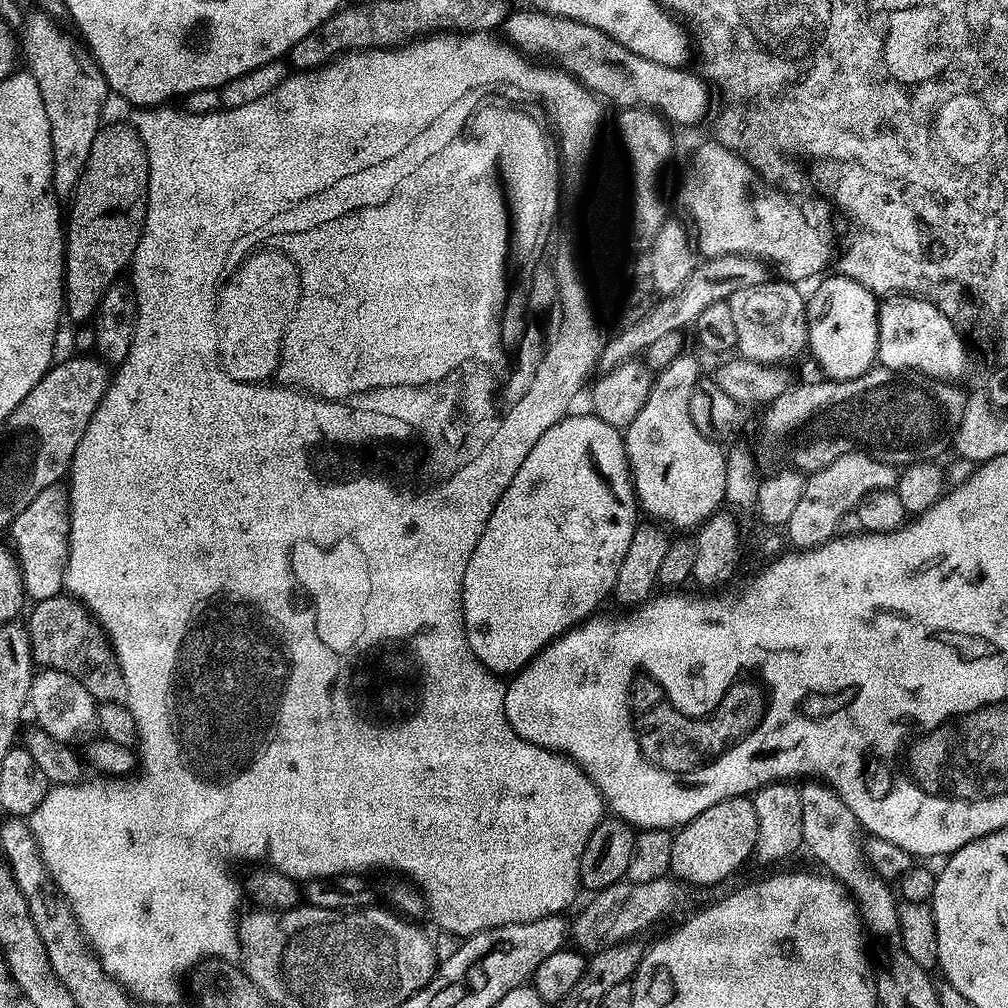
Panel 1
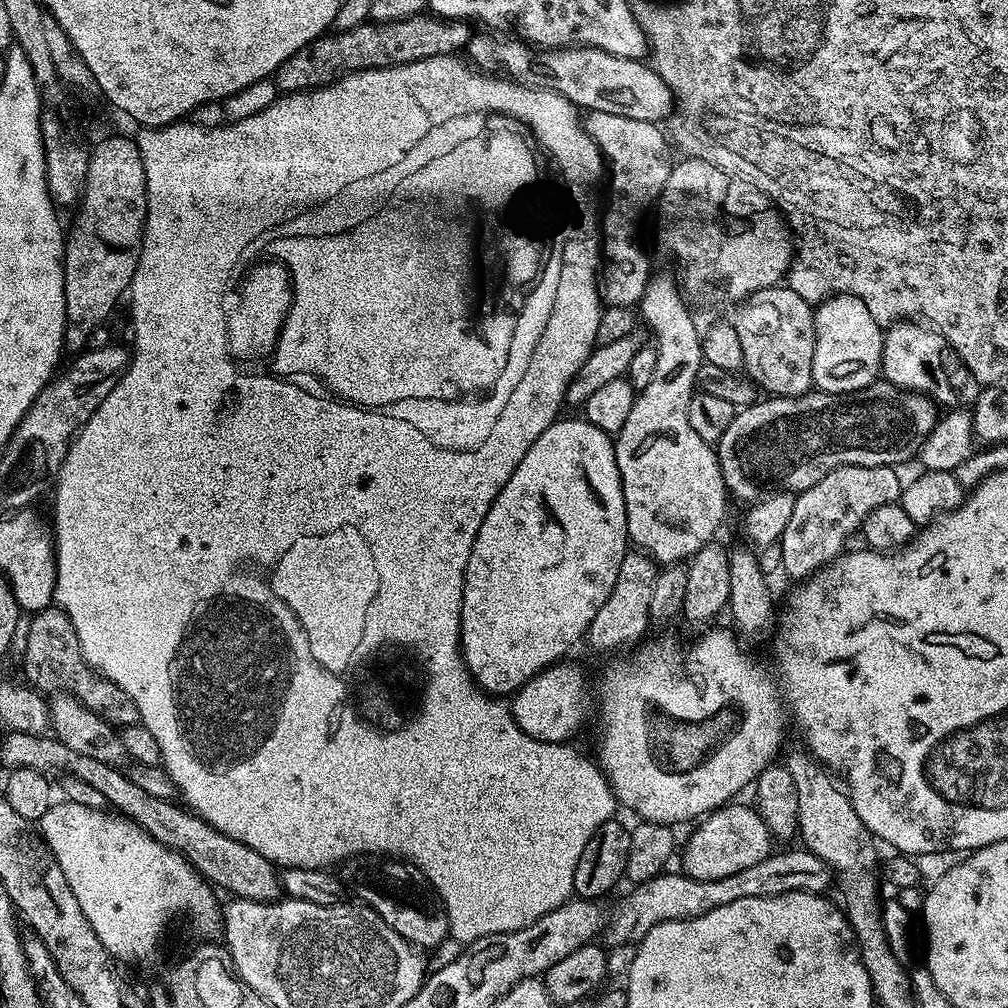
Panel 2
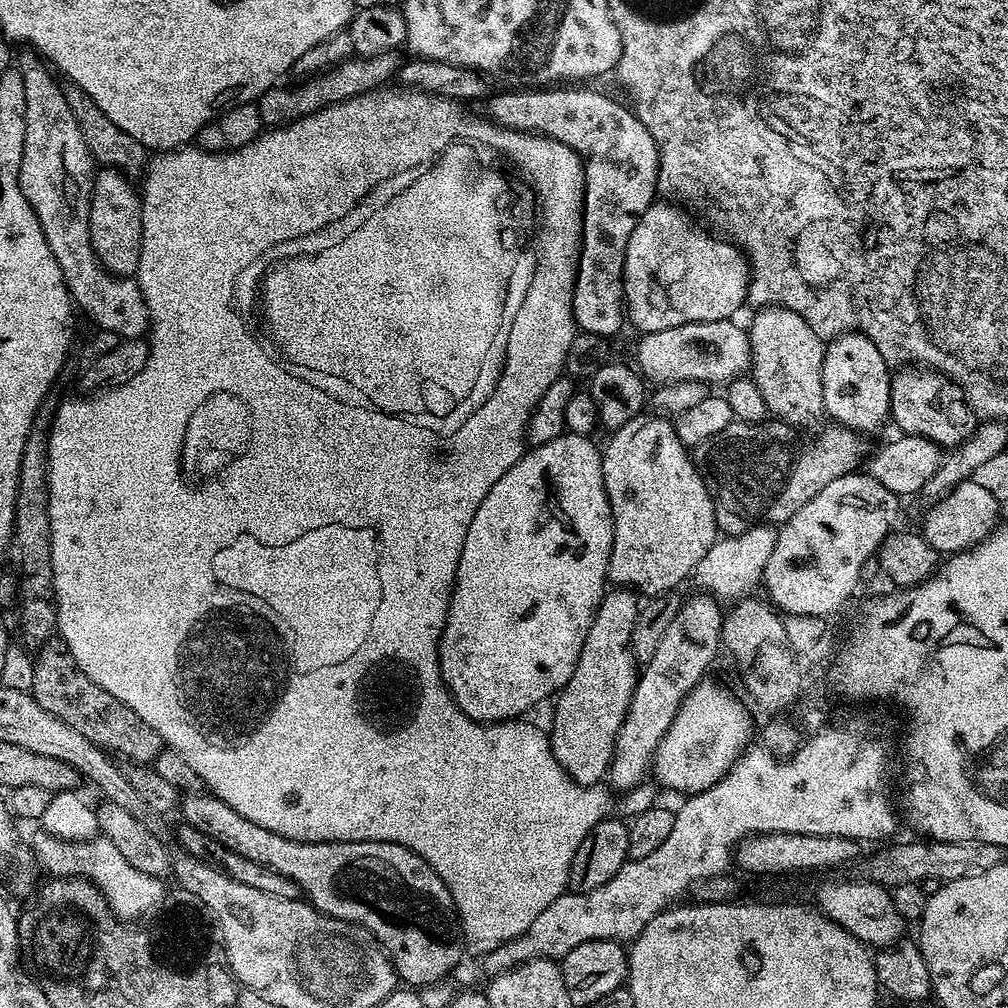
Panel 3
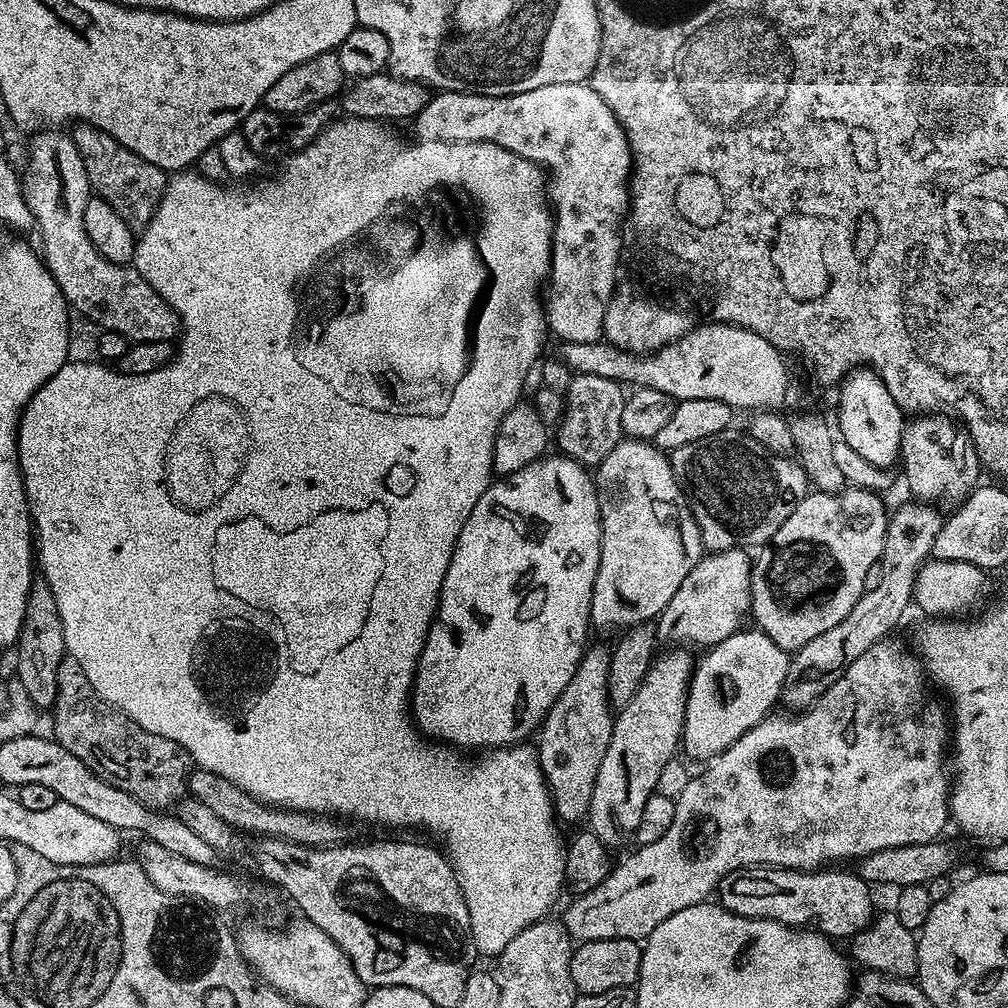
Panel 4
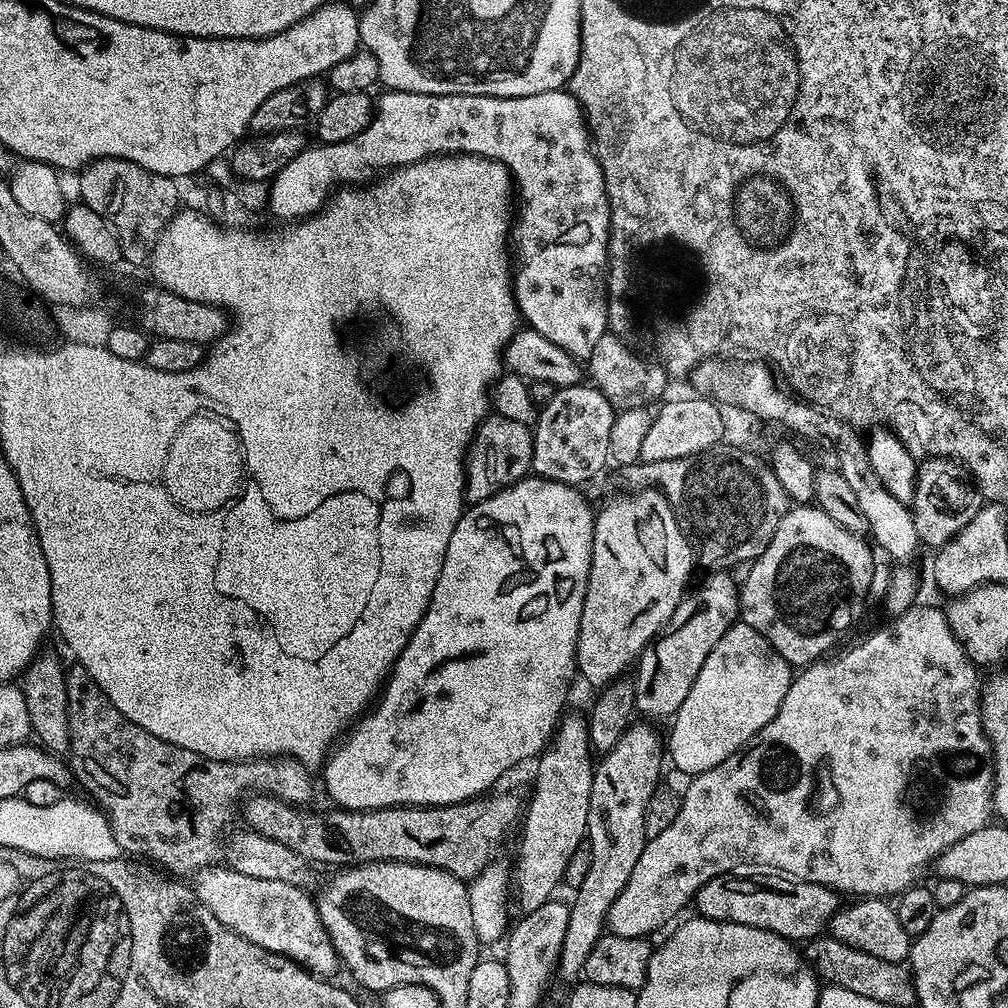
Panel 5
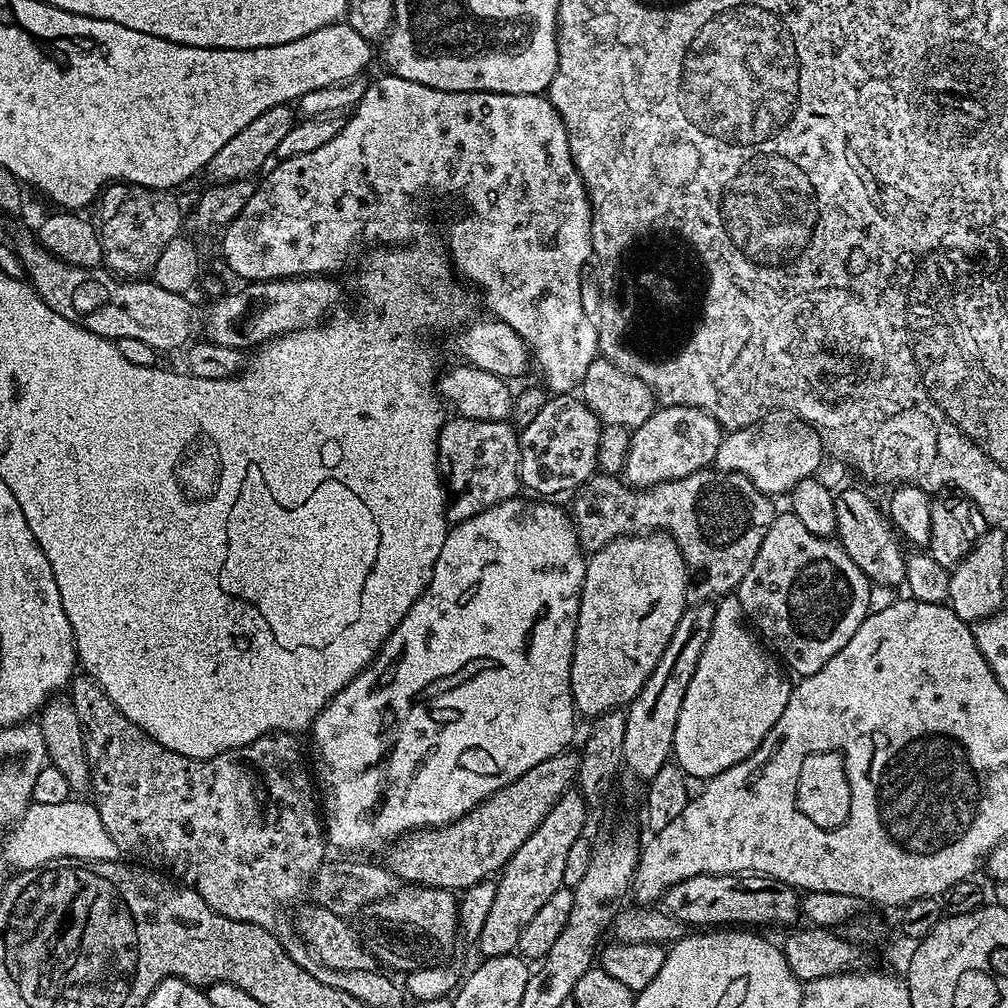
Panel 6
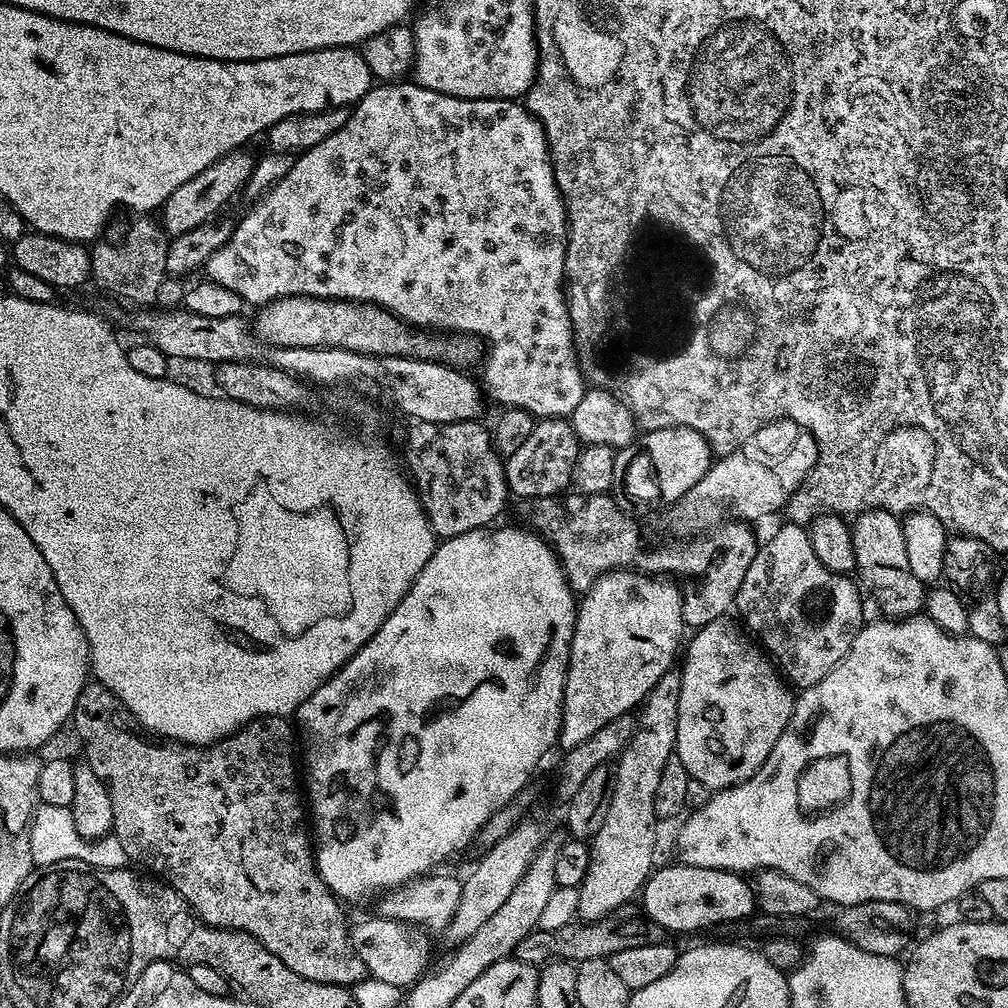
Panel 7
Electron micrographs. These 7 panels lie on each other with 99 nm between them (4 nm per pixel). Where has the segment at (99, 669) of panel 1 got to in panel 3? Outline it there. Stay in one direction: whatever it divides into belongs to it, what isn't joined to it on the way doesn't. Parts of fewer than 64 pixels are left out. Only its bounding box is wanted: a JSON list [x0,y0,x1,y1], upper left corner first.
[30,638,162,766]

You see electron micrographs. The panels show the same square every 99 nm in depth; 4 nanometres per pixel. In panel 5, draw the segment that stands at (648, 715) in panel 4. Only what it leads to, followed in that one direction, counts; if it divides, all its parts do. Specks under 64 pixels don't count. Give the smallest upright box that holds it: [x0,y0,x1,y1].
[558,722,666,982]

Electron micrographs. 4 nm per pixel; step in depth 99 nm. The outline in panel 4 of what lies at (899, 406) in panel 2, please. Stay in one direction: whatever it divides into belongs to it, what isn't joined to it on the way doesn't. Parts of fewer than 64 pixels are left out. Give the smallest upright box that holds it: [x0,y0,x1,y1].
[671,438,809,552]

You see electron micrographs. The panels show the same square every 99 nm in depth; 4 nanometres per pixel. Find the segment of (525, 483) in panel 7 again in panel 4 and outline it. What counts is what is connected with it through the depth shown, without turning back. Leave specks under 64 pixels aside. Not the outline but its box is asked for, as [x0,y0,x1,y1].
[554,374,623,468]

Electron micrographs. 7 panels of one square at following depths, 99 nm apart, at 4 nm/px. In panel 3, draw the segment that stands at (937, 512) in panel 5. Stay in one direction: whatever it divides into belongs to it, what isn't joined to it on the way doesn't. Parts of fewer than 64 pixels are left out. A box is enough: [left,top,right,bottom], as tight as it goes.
[891,366,978,450]

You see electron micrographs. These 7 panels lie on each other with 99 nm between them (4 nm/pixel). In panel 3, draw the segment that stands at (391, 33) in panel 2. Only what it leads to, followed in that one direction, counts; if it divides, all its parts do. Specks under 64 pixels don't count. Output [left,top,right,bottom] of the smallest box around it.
[258,50,402,126]

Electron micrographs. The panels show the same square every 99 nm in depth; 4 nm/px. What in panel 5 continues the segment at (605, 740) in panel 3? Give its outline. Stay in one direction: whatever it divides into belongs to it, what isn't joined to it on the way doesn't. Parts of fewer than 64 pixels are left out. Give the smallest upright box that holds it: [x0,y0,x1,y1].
[510,714,594,913]

